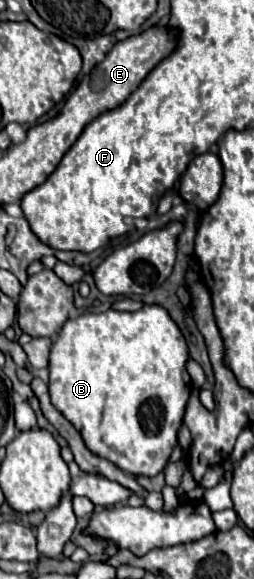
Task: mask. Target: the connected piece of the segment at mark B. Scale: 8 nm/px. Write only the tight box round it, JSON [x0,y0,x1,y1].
[48,306,190,476]

